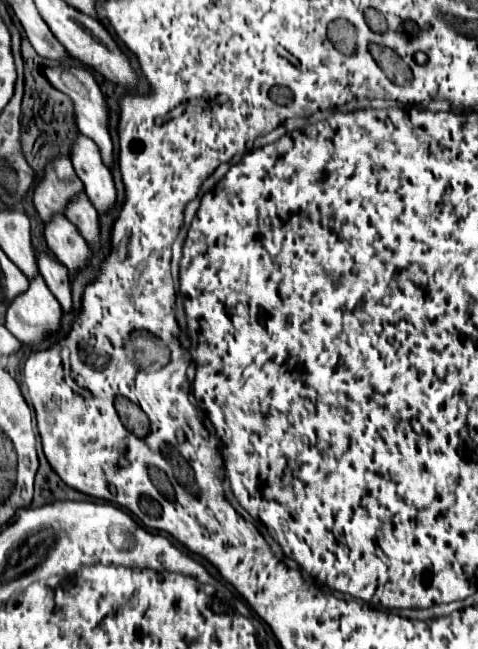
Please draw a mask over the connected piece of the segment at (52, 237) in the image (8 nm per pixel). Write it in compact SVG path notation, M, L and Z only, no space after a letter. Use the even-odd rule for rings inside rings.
M65 214L53 216L45 222L45 240L51 252L71 270L79 270L89 258L89 246L73 222Z

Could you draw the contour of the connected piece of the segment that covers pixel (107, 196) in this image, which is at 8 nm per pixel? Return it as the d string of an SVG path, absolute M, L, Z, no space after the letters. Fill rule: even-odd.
M77 132L71 144L71 160L93 206L99 212L113 208L117 200L117 192L113 186L111 172L103 164L101 152L97 152L97 144L87 136L83 136L81 132Z

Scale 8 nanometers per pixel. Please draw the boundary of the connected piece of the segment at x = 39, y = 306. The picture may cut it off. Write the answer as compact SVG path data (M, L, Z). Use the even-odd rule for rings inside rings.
M37 274L35 278L31 278L27 292L23 292L21 296L17 296L7 312L5 312L5 328L23 344L35 344L39 342L43 336L47 336L49 332L59 330L59 318L61 318L61 304L57 302L57 298L49 292L45 280L41 274Z

